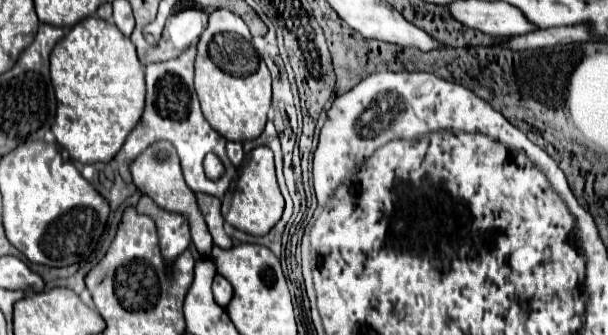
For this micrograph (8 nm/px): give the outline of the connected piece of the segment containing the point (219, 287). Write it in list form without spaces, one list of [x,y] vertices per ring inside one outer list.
[[[217,275],[215,281],[213,281],[213,295],[215,295],[215,303],[219,303],[221,307],[227,307],[227,303],[229,303],[231,297],[233,297],[233,287],[231,287],[231,283],[229,283],[225,277]]]

